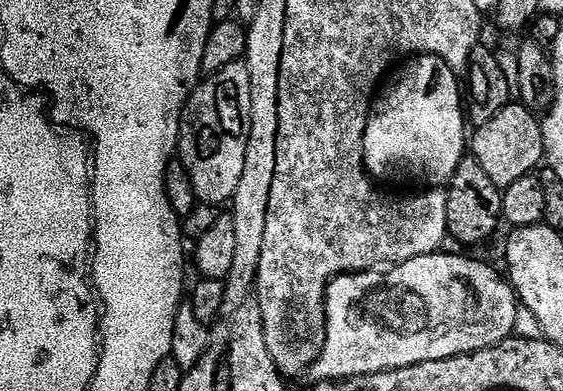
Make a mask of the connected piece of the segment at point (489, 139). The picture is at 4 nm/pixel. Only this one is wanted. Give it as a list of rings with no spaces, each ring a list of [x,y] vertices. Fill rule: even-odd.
[[[520,103],[505,105],[503,111],[499,111],[499,115],[495,115],[495,119],[491,119],[491,123],[476,126],[474,133],[477,134],[474,137],[472,134],[471,137],[471,155],[477,160],[479,167],[483,167],[483,171],[487,171],[491,183],[495,183],[502,191],[511,183],[519,183],[519,179],[530,176],[536,170],[533,168],[545,161],[545,144],[538,114]]]

